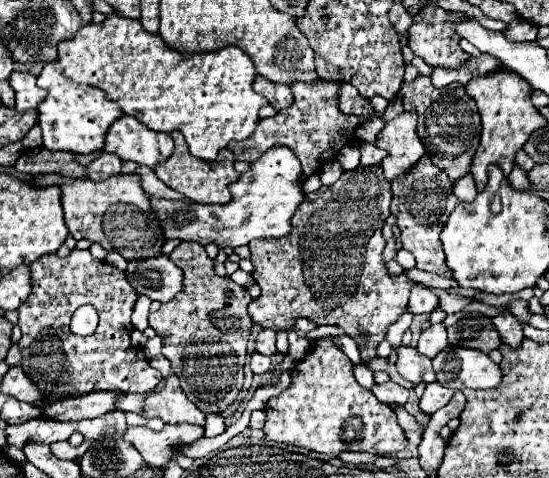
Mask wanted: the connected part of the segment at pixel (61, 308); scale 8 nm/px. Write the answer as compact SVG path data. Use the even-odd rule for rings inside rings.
M72 250L68 258L60 256L42 256L40 260L30 264L30 280L32 292L28 300L18 308L22 338L18 342L22 352L22 368L30 376L30 380L40 386L48 394L46 402L54 402L64 396L82 396L96 390L114 390L114 392L150 392L160 382L160 372L156 372L148 360L144 358L142 348L134 348L130 344L132 322L130 314L136 302L136 292L130 288L126 274L106 262L98 262L92 258L88 250ZM82 304L92 304L100 314L100 324L92 336L76 336L70 332L70 318L74 310Z

